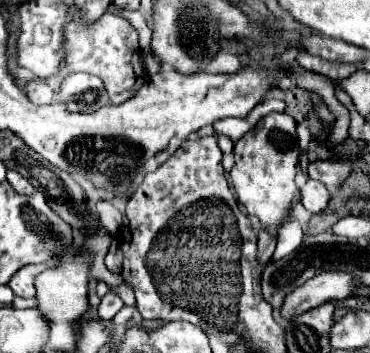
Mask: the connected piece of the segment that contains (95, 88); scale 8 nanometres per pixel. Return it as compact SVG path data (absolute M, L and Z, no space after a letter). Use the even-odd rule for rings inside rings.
M72 73L62 81L56 101L66 103L68 111L90 113L108 105L108 93L96 75Z

